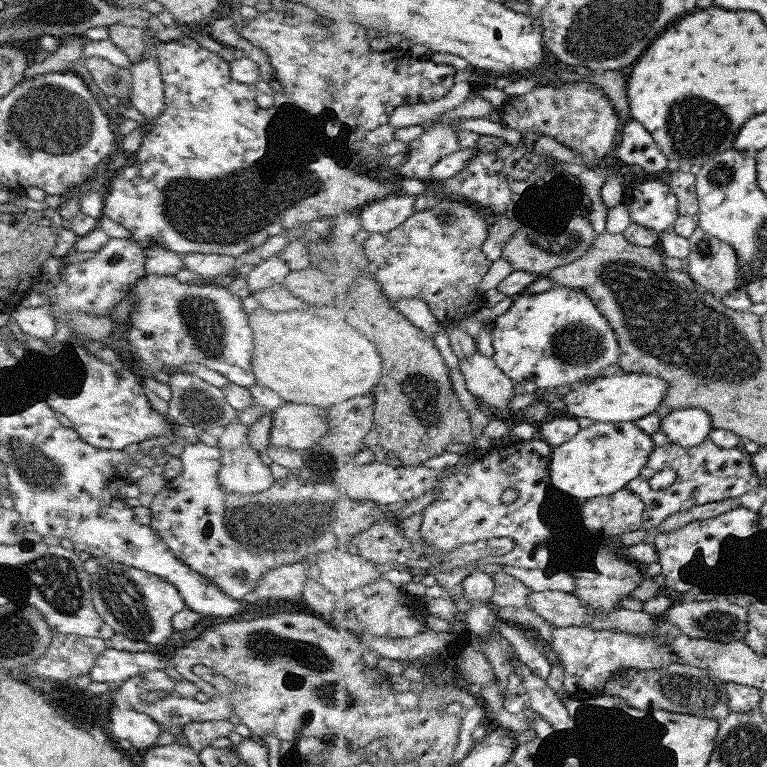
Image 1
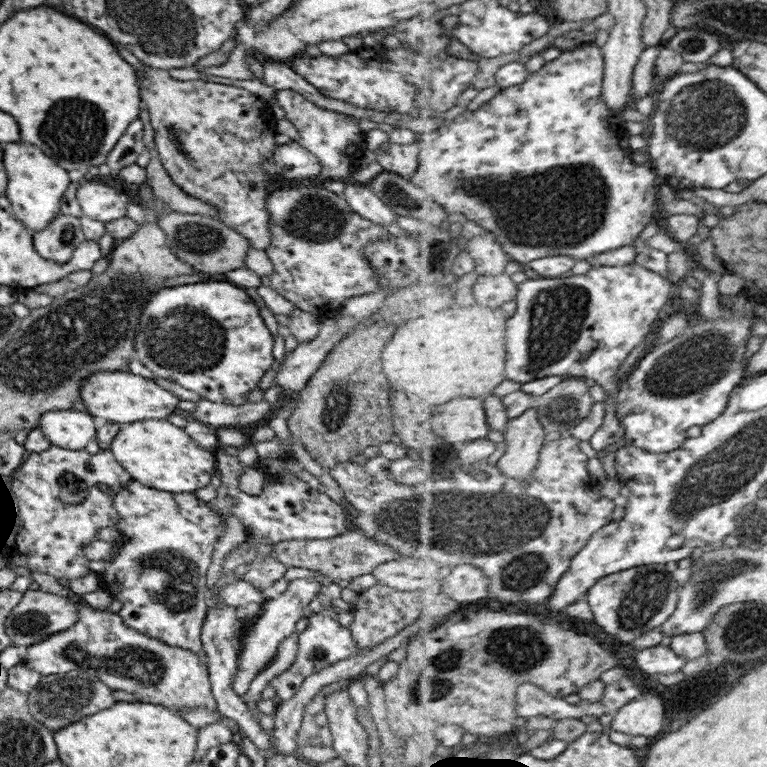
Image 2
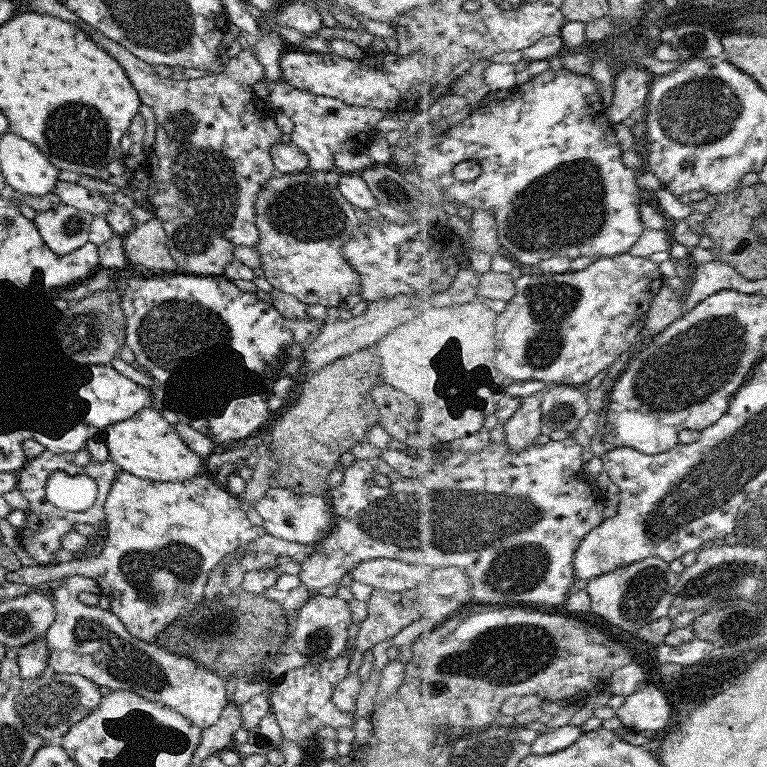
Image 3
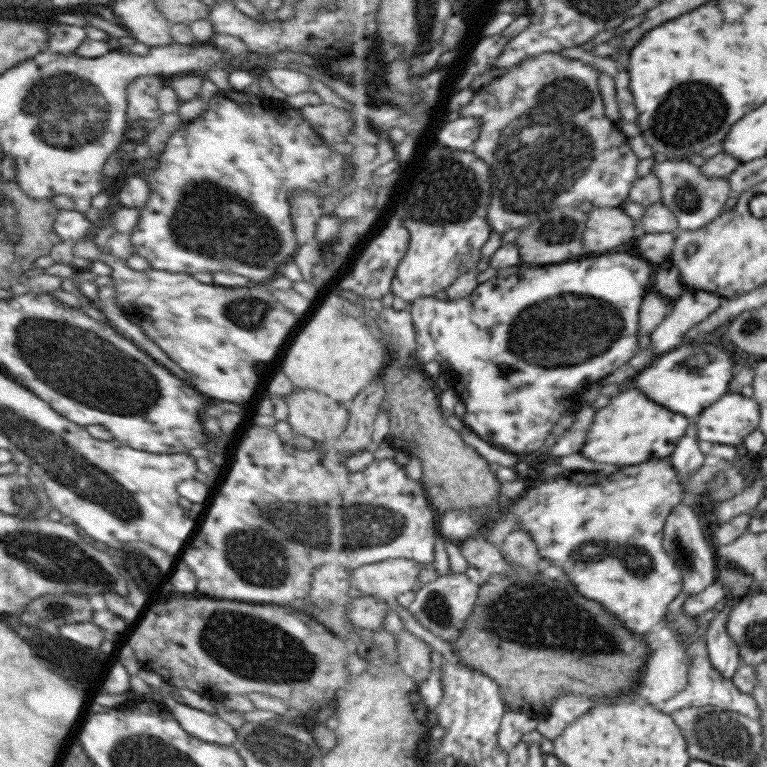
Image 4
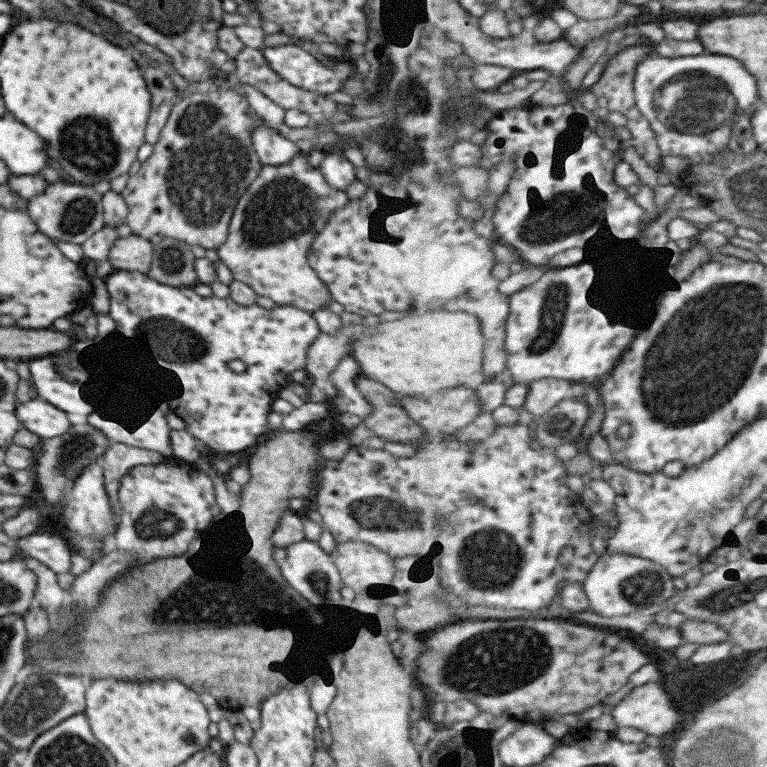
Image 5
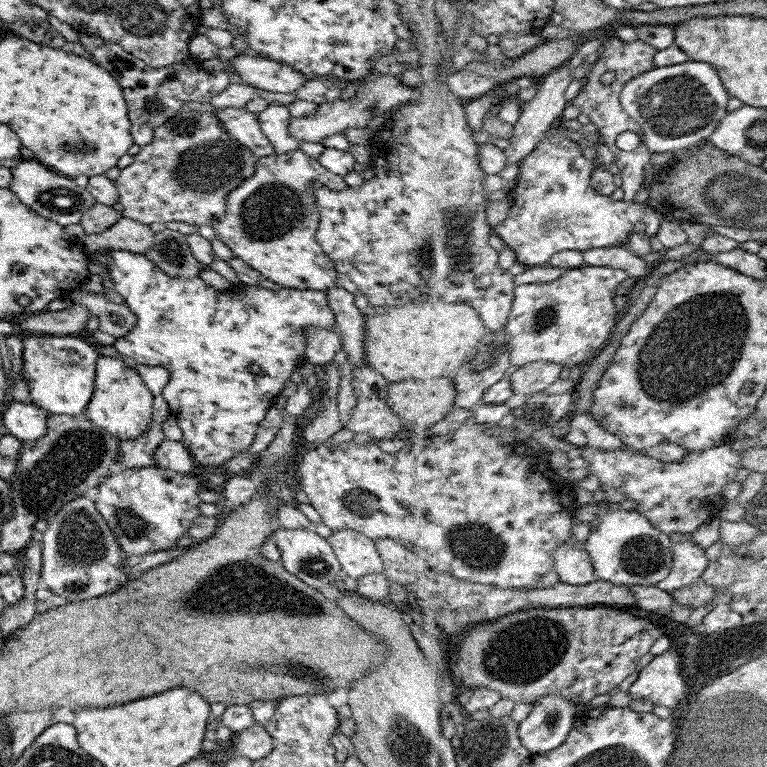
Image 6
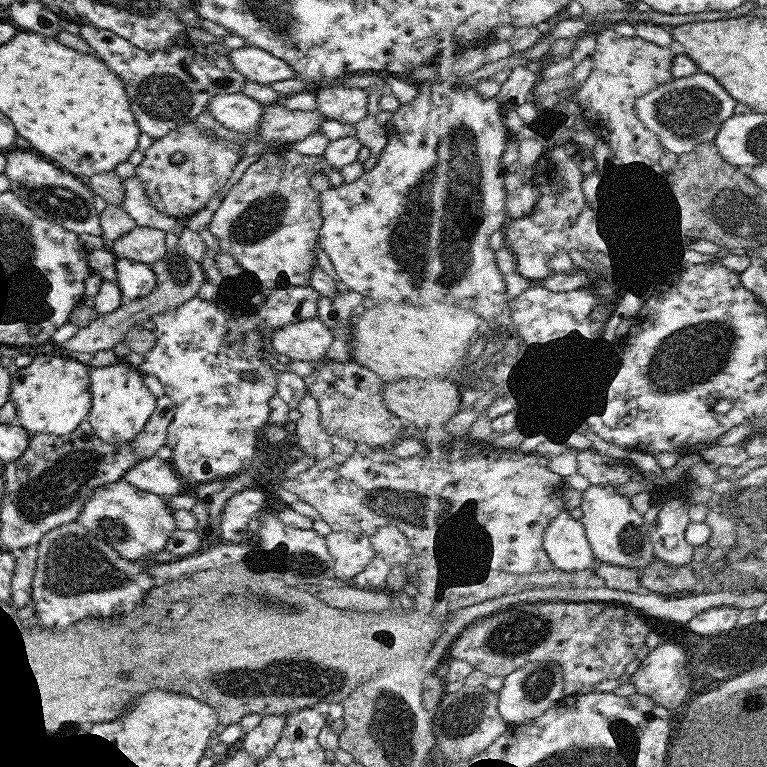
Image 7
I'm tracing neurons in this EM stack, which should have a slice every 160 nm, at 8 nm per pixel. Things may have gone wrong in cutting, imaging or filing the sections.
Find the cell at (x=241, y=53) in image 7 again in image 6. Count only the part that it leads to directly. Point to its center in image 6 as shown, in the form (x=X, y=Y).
(x=271, y=77)

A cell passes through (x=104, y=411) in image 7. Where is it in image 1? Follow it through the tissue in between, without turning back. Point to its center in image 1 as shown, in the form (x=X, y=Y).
(x=601, y=459)

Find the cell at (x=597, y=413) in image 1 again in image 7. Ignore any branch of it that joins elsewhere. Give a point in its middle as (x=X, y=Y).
(x=51, y=394)

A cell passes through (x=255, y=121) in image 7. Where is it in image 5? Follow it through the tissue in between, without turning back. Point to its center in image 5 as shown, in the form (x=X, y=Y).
(x=271, y=149)

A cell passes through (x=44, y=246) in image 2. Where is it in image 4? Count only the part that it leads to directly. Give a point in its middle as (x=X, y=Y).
(x=698, y=201)

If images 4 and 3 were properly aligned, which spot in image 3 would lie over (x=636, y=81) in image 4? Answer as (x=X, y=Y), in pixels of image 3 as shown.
(x=128, y=109)

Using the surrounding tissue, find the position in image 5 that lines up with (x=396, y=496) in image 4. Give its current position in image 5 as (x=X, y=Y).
(x=360, y=486)

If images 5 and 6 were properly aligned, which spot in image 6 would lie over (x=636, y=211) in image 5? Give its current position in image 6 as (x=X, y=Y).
(x=624, y=219)

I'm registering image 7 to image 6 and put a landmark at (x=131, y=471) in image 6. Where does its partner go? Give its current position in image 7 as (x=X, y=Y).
(x=124, y=488)

